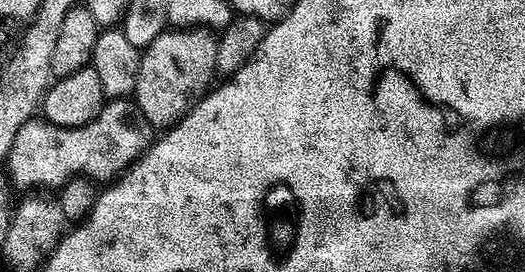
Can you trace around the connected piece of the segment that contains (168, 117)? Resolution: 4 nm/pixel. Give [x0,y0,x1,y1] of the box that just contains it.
[132,27,219,131]

